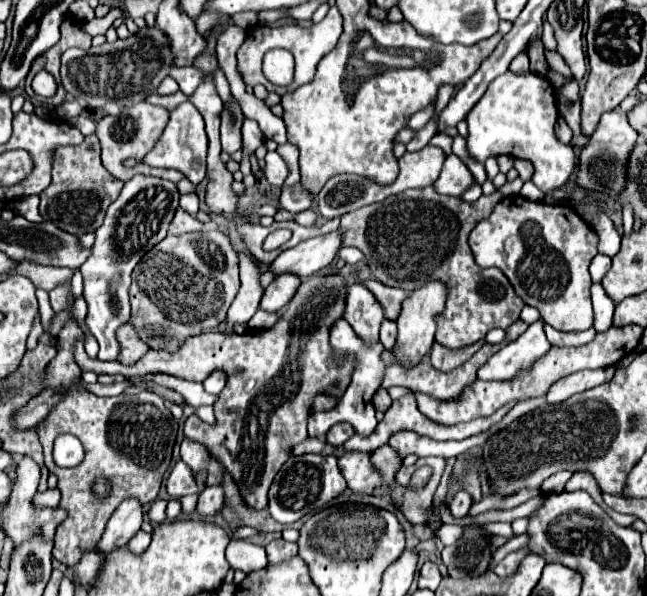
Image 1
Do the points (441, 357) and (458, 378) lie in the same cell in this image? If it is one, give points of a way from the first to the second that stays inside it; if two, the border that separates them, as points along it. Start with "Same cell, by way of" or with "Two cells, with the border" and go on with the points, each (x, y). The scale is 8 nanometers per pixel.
Two cells, with the border (430, 363), (437, 371), (452, 371), (454, 368), (465, 364), (485, 343)

